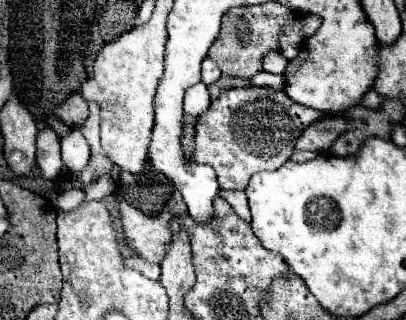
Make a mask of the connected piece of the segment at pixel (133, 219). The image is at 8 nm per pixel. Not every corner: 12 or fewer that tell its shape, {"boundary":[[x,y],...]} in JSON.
{"boundary":[[175,189],[155,221],[127,205],[119,211],[129,247],[161,263],[171,241],[171,219],[187,206]]}

